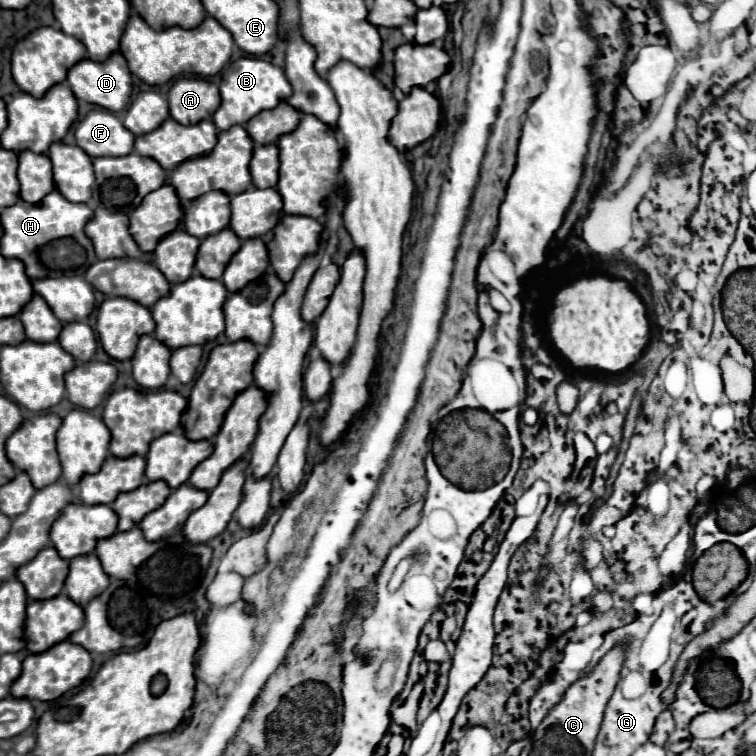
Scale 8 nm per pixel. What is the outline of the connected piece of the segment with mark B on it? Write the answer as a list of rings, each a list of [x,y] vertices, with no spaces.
[[[240,57],[238,61],[228,63],[220,75],[219,91],[222,101],[218,111],[212,115],[212,121],[220,131],[230,129],[232,125],[246,125],[246,121],[250,121],[250,117],[254,117],[256,113],[274,109],[282,99],[288,99],[292,95],[292,87],[284,71],[258,57]]]

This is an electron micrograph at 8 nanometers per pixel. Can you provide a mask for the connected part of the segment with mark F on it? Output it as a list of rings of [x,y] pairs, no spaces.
[[[94,109],[78,121],[74,137],[90,157],[120,157],[134,149],[134,135],[106,109]]]

